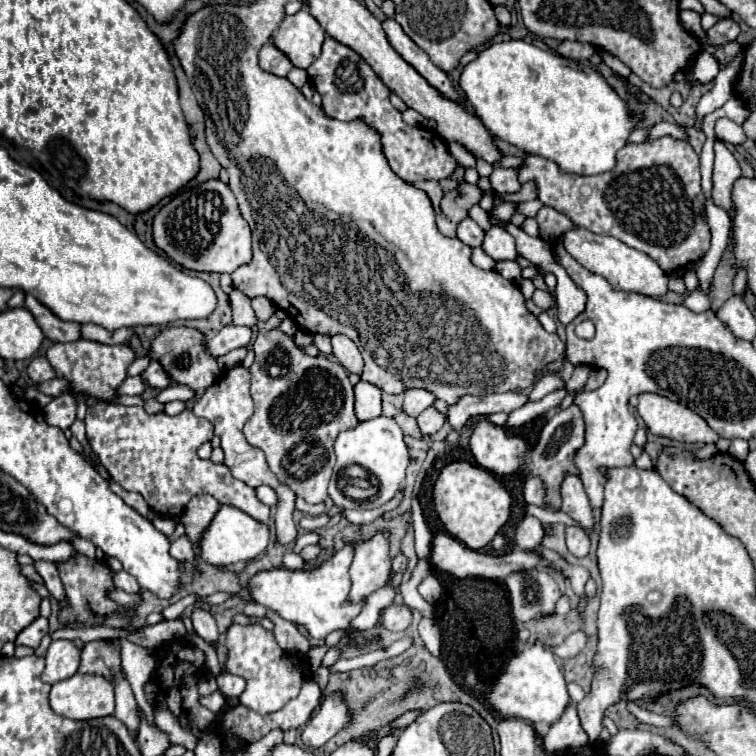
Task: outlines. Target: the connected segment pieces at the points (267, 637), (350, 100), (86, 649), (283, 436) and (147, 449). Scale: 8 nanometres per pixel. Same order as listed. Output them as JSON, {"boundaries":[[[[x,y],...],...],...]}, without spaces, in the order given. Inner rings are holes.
{"boundaries":[[[[232,624],[226,632],[226,648],[228,648],[228,658],[224,664],[224,670],[228,674],[238,674],[246,680],[246,688],[240,696],[240,704],[246,708],[252,708],[254,712],[260,714],[270,714],[276,712],[284,706],[286,700],[294,698],[302,684],[310,678],[306,670],[306,660],[284,652],[274,634],[264,630],[262,626],[242,626],[242,624]]],[[[326,36],[320,58],[306,72],[316,92],[322,96],[322,108],[330,118],[342,120],[342,122],[362,120],[364,124],[368,124],[372,130],[380,134],[382,152],[388,158],[390,168],[402,180],[406,182],[442,180],[454,172],[456,160],[448,152],[446,142],[434,130],[408,126],[402,120],[402,112],[390,104],[388,100],[390,90],[352,48]]],[[[94,640],[86,642],[80,648],[80,666],[78,674],[102,676],[112,682],[116,676],[122,676],[120,662],[120,640]]],[[[276,316],[268,322],[258,322],[260,332],[252,346],[256,358],[250,366],[254,414],[244,426],[244,436],[252,446],[264,452],[266,462],[280,484],[288,484],[288,488],[308,504],[318,504],[328,496],[326,488],[336,462],[334,440],[338,432],[358,424],[354,414],[354,392],[348,370],[342,364],[324,354],[316,358],[306,356],[290,336],[276,328],[278,324],[280,320]],[[302,442],[318,444],[324,450],[292,450]]],[[[96,402],[88,406],[84,424],[88,442],[112,480],[124,490],[142,494],[150,510],[158,516],[180,518],[192,496],[210,494],[220,504],[236,506],[252,518],[268,522],[270,508],[256,498],[254,488],[236,480],[226,464],[198,458],[198,448],[214,436],[214,428],[208,420],[196,418],[190,410],[184,410],[178,416],[168,416],[164,412],[148,414],[142,406]]]]}

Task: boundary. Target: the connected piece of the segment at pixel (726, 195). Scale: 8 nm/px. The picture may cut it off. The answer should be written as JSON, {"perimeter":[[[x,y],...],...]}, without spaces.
{"perimeter":[[[716,140],[714,154],[716,158],[714,158],[714,176],[712,176],[712,182],[714,182],[712,196],[718,206],[730,210],[732,208],[730,190],[732,190],[734,180],[740,176],[740,166],[722,140]]]}

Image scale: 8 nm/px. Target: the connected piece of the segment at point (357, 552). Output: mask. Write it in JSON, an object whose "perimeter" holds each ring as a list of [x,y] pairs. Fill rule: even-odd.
{"perimeter":[[[378,530],[372,538],[362,540],[354,548],[354,560],[350,566],[352,588],[348,600],[352,604],[362,602],[374,590],[382,588],[390,578],[390,532]]]}

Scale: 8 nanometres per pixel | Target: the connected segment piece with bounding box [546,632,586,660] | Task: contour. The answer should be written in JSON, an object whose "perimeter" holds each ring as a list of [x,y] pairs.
{"perimeter":[[[576,632],[576,634],[572,634],[572,636],[562,644],[562,646],[556,646],[556,648],[546,646],[546,648],[548,648],[554,656],[566,660],[566,658],[576,656],[584,646],[586,646],[586,636],[584,636],[584,632]]]}

